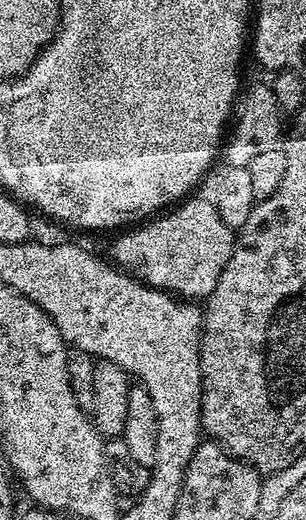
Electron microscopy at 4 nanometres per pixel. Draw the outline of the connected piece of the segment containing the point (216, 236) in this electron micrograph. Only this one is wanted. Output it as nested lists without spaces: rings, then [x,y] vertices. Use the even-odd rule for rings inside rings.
[[[188,197],[174,208],[168,209],[165,216],[155,216],[134,228],[116,233],[115,239],[109,242],[109,252],[157,252],[149,256],[145,268],[145,277],[153,280],[152,289],[158,289],[173,296],[177,270],[183,272],[183,291],[178,295],[183,300],[206,300],[217,288],[217,280],[229,264],[231,253],[235,251],[236,235],[217,216],[214,201],[203,198]],[[149,268],[149,272],[147,272]],[[199,298],[199,299],[195,299]]]

